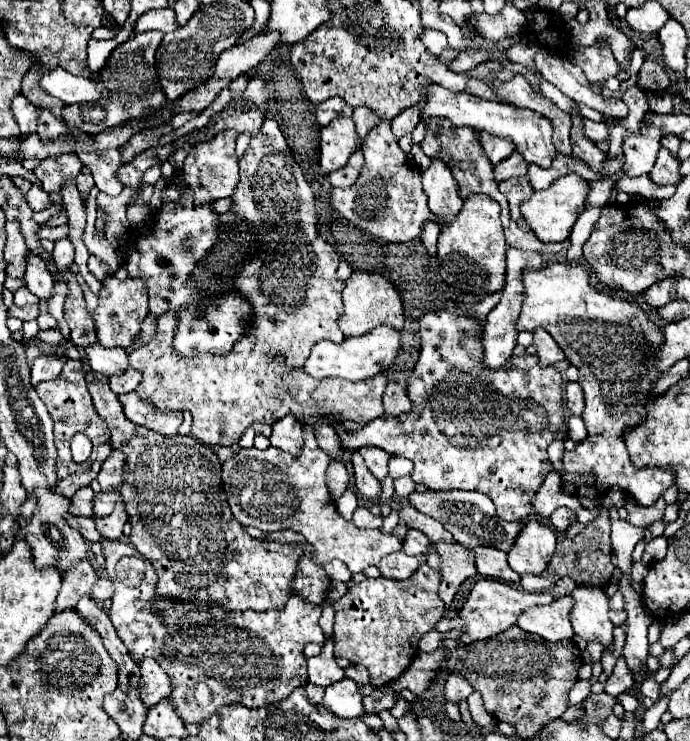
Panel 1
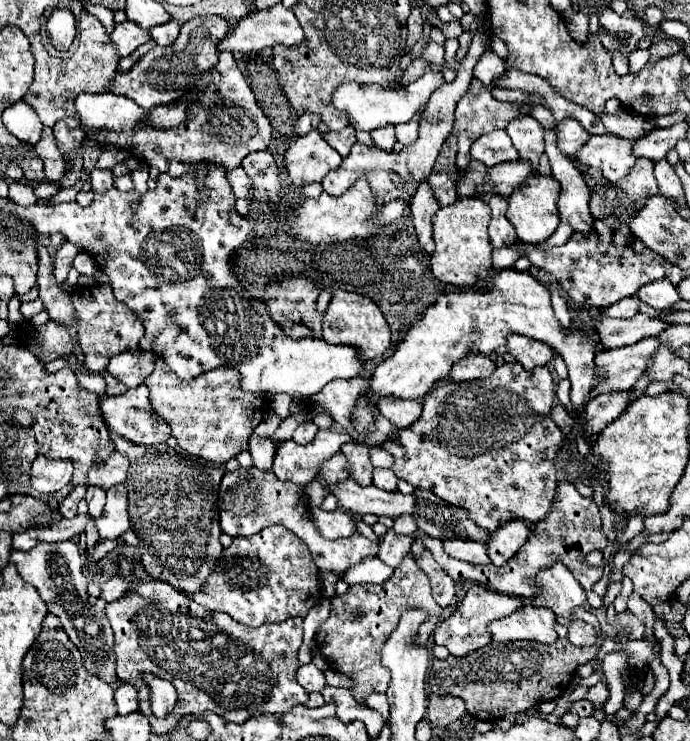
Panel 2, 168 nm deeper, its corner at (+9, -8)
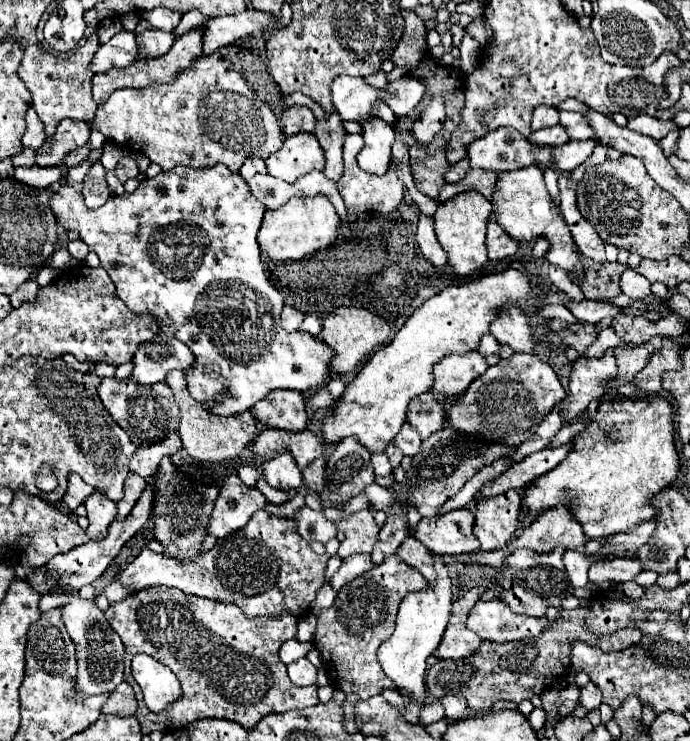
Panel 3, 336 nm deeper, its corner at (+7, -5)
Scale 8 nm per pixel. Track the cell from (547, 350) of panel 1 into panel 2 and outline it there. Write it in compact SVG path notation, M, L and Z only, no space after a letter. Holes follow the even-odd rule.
M511 334L505 340L505 346L509 350L509 354L525 368L531 370L535 366L547 366L553 352L551 346L547 346L545 342L539 340L531 340L529 336L521 336L521 334Z

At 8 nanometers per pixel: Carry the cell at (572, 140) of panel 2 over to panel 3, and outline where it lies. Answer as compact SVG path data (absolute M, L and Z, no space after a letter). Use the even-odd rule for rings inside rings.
M555 125L555 127L545 127L541 131L533 131L529 135L529 141L537 143L537 145L553 145L553 147L557 147L557 145L565 145L569 141L569 135L561 125Z

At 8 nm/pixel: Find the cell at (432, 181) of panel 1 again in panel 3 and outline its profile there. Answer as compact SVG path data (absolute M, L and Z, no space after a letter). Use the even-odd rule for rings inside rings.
M419 215L419 225L417 225L417 243L419 243L419 249L423 253L423 257L437 265L437 267L445 267L447 263L447 257L443 253L443 247L439 245L437 237L435 237L435 231L433 231L433 219L427 217L427 215Z

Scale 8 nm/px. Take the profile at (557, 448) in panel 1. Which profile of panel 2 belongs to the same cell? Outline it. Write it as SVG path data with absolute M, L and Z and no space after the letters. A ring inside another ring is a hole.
M559 480L559 490L557 490L557 496L553 500L551 512L533 526L527 542L503 566L467 564L463 560L455 560L455 558L447 556L443 552L443 544L439 544L439 538L425 536L423 538L423 544L425 544L425 548L431 550L433 558L439 562L439 566L451 578L455 578L455 580L475 580L475 582L485 584L487 588L497 590L497 592L507 594L507 596L525 596L525 598L531 598L535 594L535 584L533 584L535 574L539 570L543 570L543 568L549 568L555 562L563 562L575 574L575 578L581 582L581 586L585 590L591 590L593 584L601 580L603 568L591 568L591 566L587 566L585 564L585 554L589 550L593 550L593 548L597 548L597 550L605 548L607 546L607 538L601 532L601 518L599 518L597 504L591 498L583 498L575 490L575 486L571 482Z

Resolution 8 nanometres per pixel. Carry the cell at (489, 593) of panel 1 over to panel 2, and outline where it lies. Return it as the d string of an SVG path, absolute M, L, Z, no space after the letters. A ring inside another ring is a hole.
M473 584L467 590L467 596L459 604L459 608L447 620L443 620L439 624L433 638L435 638L437 646L445 646L453 656L467 656L469 652L475 652L491 642L491 636L487 636L487 624L491 624L491 620L509 616L519 608L521 608L519 598L511 598L511 596L505 596L505 594L499 594L493 590L487 590L481 584Z

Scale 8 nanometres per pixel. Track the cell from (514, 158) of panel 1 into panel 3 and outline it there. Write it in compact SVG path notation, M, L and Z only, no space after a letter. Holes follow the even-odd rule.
M465 157L463 161L451 165L451 169L449 169L447 175L445 175L445 181L447 181L447 183L457 183L457 181L461 181L461 179L465 177L465 173L467 173L469 169L471 169L471 167L469 167L469 159Z

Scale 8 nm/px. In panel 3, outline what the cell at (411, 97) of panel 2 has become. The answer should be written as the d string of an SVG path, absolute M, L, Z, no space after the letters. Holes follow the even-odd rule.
M341 75L331 85L333 105L341 119L361 123L365 117L371 117L371 111L377 107L377 103L383 103L385 99L383 89L377 89L369 83L365 83L363 77L351 77Z

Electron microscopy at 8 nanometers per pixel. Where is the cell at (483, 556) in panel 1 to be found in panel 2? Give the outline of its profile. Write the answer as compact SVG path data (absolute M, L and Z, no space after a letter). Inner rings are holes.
M445 538L443 548L451 558L475 562L475 564L489 564L489 556L485 552L485 544L469 540L469 538Z

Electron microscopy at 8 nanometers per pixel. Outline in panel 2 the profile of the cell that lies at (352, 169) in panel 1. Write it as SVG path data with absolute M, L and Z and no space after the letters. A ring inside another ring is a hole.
M475 34L473 40L471 40L471 46L469 46L469 52L467 56L463 58L459 70L457 70L457 76L451 84L443 84L439 86L429 102L427 102L427 108L423 112L423 118L421 118L421 124L419 124L419 138L415 140L415 144L411 146L405 146L401 152L385 152L385 150L379 150L379 148L369 148L361 142L353 144L349 156L341 162L341 166L333 172L329 172L325 176L325 180L321 182L323 184L323 190L327 194L343 194L345 190L349 190L355 180L359 180L361 176L365 176L367 180L371 180L371 192L375 196L375 204L377 206L383 206L387 202L393 202L393 200L409 200L417 186L427 180L427 176L431 174L433 170L433 164L435 164L435 158L439 156L439 150L445 142L445 138L449 136L449 132L453 130L453 114L455 114L455 104L461 100L461 96L467 92L469 88L469 82L473 78L473 66L477 64L477 60L481 58L481 54L487 50L487 38L481 36L481 34ZM391 174L397 174L401 178L401 184L403 188L399 188L393 180L391 180ZM409 180L413 180L413 184L409 184Z

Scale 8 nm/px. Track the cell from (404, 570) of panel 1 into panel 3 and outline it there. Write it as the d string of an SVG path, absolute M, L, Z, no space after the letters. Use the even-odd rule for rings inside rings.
M367 553L351 555L351 557L343 559L343 563L341 563L339 571L337 571L337 573L335 573L335 577L331 579L331 587L333 587L335 591L339 591L345 583L353 581L355 577L359 577L361 573L367 573L367 571L369 571L369 569L373 569L373 567L375 567L375 563L373 563L371 555L367 555Z

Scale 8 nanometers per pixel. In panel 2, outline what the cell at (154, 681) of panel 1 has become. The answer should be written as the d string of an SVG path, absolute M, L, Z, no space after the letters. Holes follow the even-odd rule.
M119 684L115 688L117 714L131 714L137 710L137 692L131 684Z

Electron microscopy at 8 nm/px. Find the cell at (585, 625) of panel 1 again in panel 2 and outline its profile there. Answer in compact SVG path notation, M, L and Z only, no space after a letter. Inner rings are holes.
M555 562L535 576L535 596L531 604L551 608L559 624L567 626L569 620L573 620L571 608L583 606L583 602L587 602L585 590L565 564Z

